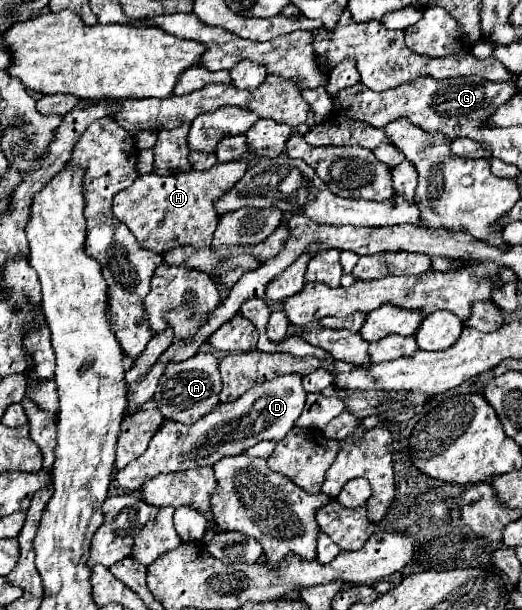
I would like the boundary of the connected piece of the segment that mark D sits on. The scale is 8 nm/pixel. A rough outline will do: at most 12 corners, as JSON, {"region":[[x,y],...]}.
{"region":[[282,375],[182,425],[164,421],[116,473],[150,477],[208,467],[262,439],[280,441],[306,403]]}

